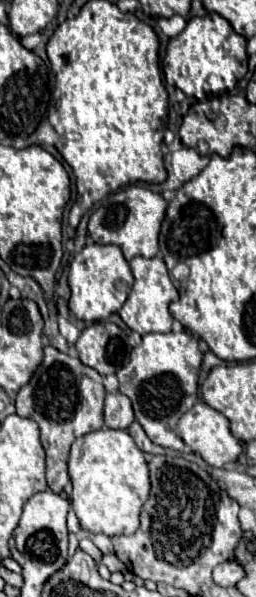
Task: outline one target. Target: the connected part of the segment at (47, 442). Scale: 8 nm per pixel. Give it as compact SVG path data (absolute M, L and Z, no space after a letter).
M52 346L44 348L44 360L34 372L32 380L16 396L16 414L34 420L40 426L42 446L46 450L46 480L52 492L62 492L70 482L68 476L68 454L76 436L100 430L104 426L102 408L104 408L106 390L102 386L102 376L84 366L78 358L72 358Z

